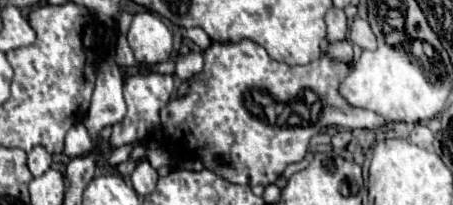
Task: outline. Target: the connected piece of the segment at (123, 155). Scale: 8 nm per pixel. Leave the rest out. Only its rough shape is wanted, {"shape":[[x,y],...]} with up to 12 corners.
{"shape":[[124,145],[115,149],[109,163],[117,165],[127,161],[134,146]]}

